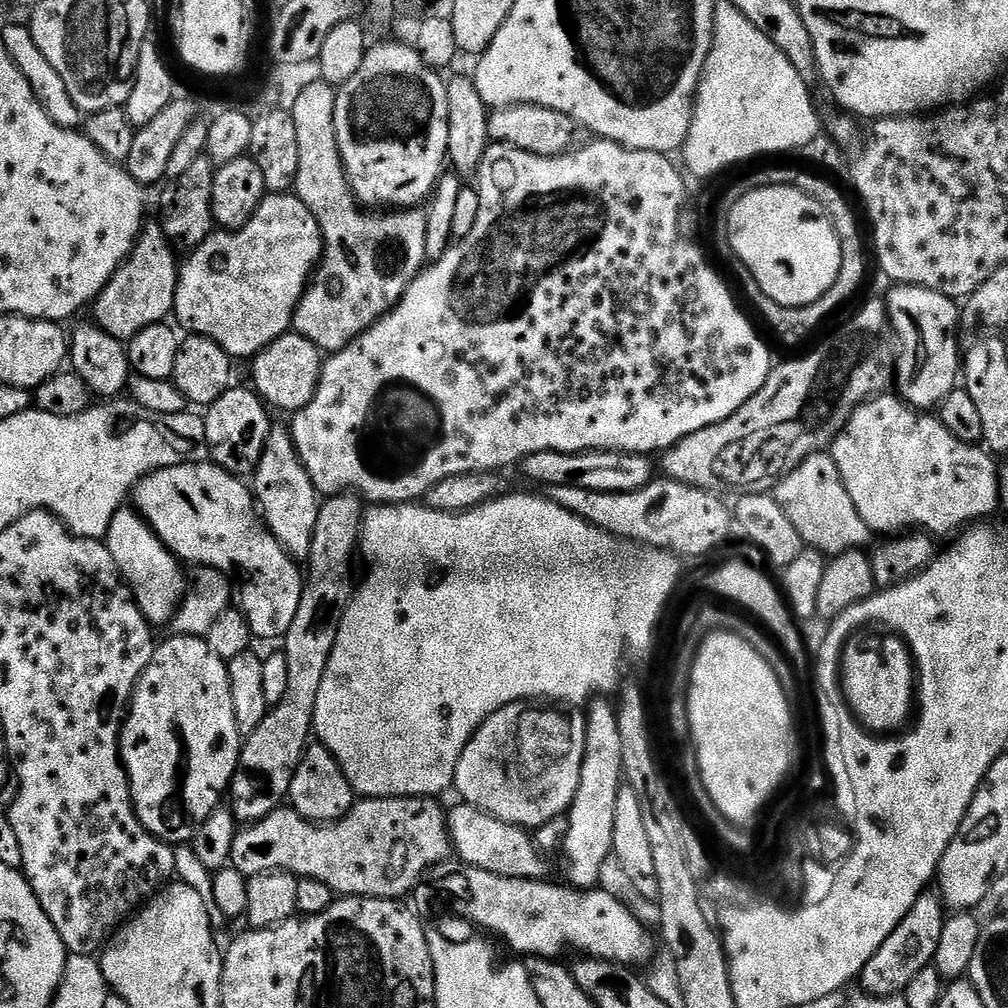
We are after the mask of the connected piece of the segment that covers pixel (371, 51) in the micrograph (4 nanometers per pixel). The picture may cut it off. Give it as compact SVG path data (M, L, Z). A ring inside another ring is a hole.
M373 43L364 53L358 74L339 85L334 106L335 134L338 150L348 173L348 184L357 201L364 206L391 206L396 210L423 205L436 189L448 160L448 106L445 77L426 66L408 44Z

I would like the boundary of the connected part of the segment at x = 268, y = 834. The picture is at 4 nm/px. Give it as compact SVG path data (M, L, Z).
M370 796L357 799L341 820L331 824L313 824L291 806L281 806L266 814L266 818L237 831L231 867L249 878L277 870L291 872L297 878L314 878L326 882L340 898L373 896L379 900L400 900L415 889L429 868L445 863L453 855L448 812L440 803L431 796Z

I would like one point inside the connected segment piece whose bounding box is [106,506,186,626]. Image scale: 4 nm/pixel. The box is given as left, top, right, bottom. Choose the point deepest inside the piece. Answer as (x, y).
(151, 571)

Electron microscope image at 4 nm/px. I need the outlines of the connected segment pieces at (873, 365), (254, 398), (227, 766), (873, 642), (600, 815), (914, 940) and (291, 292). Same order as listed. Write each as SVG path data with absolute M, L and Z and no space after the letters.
M872 300L837 336L829 338L825 344L820 344L813 350L809 356L804 356L801 360L788 360L785 364L777 363L773 367L772 372L766 378L766 386L762 386L762 390L758 390L758 394L754 394L754 398L750 398L750 402L746 402L746 406L739 408L734 414L730 414L730 418L726 418L722 422L718 422L714 426L706 426L702 430L698 430L694 434L690 434L686 438L682 438L673 448L663 453L664 460L663 475L669 480L677 480L683 484L689 484L695 488L706 488L709 490L721 490L720 488L744 488L740 490L756 490L760 484L771 485L777 480L781 480L786 473L794 470L802 463L810 454L815 452L823 452L831 449L833 442L838 438L838 434L846 427L848 420L852 416L852 411L856 409L865 400L871 400L874 396L887 393L890 385L894 380L894 365L896 362L897 349L894 347L894 333L892 330L892 322L888 318L888 309L885 301Z
M251 387L248 388L229 388L226 394L222 394L222 398L207 405L203 413L204 445L208 448L211 463L241 478L247 477L247 472L248 475L255 473L270 427L269 409L259 395Z
M169 635L169 640L157 643L156 652L152 656L150 666L140 675L140 680L136 684L136 691L132 693L130 707L124 718L124 727L120 730L120 761L124 764L124 769L128 772L128 781L132 791L132 805L146 830L154 834L159 840L165 840L173 846L184 846L195 836L198 826L210 818L210 814L215 808L221 807L223 798L232 787L232 779L240 766L240 750L242 747L242 737L238 730L238 722L234 718L234 698L230 694L230 678L228 677L227 663L210 650L207 639L198 636L178 636Z
M857 633L848 640L838 665L838 678L841 695L853 716L870 732L888 734L909 723L916 704L918 681L915 660L907 644L894 634L874 633Z
M596 698L587 705L584 725L586 742L582 758L582 778L578 778L578 794L566 813L568 829L562 857L568 863L567 883L573 888L595 888L601 883L604 863L612 856L614 846L614 813L618 790L625 783L622 762L622 733L618 731L616 704L608 698Z
M926 890L914 902L914 906L898 922L894 934L882 942L882 946L866 962L863 972L860 973L859 983L864 983L869 993L881 998L886 996L898 996L910 986L910 982L918 975L923 968L929 967L936 959L938 941L942 935L942 926L946 919L946 905L940 898L939 891Z
M268 194L258 206L258 210L254 214L254 218L250 218L250 222L246 222L246 226L235 230L216 230L211 236L207 236L197 248L191 249L187 253L188 261L179 265L180 277L176 283L176 307L174 309L174 320L177 325L185 333L193 336L209 336L214 342L218 342L220 346L233 359L246 358L246 360L255 357L266 345L274 342L278 337L291 329L293 314L296 312L297 306L300 304L304 291L307 288L314 274L315 266L319 263L320 257L324 250L324 235L320 232L318 222L314 218L314 214L304 203L294 194Z

